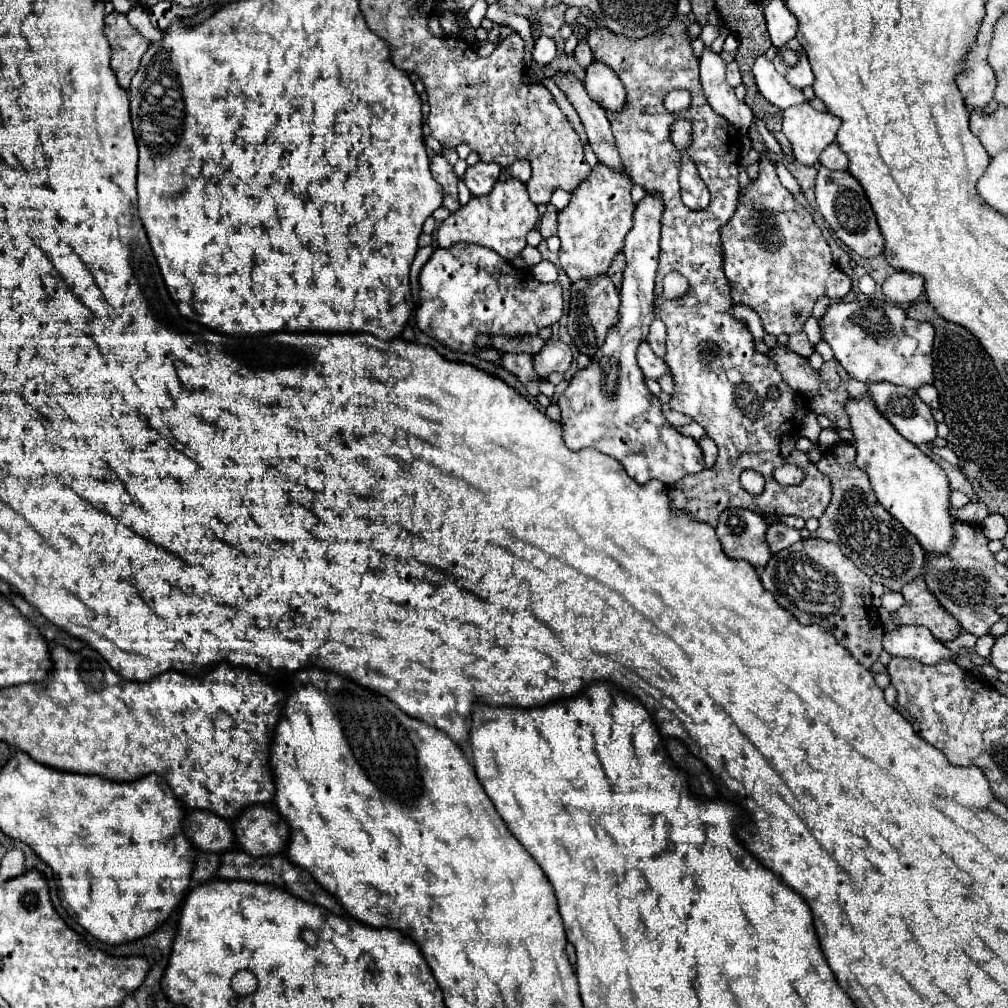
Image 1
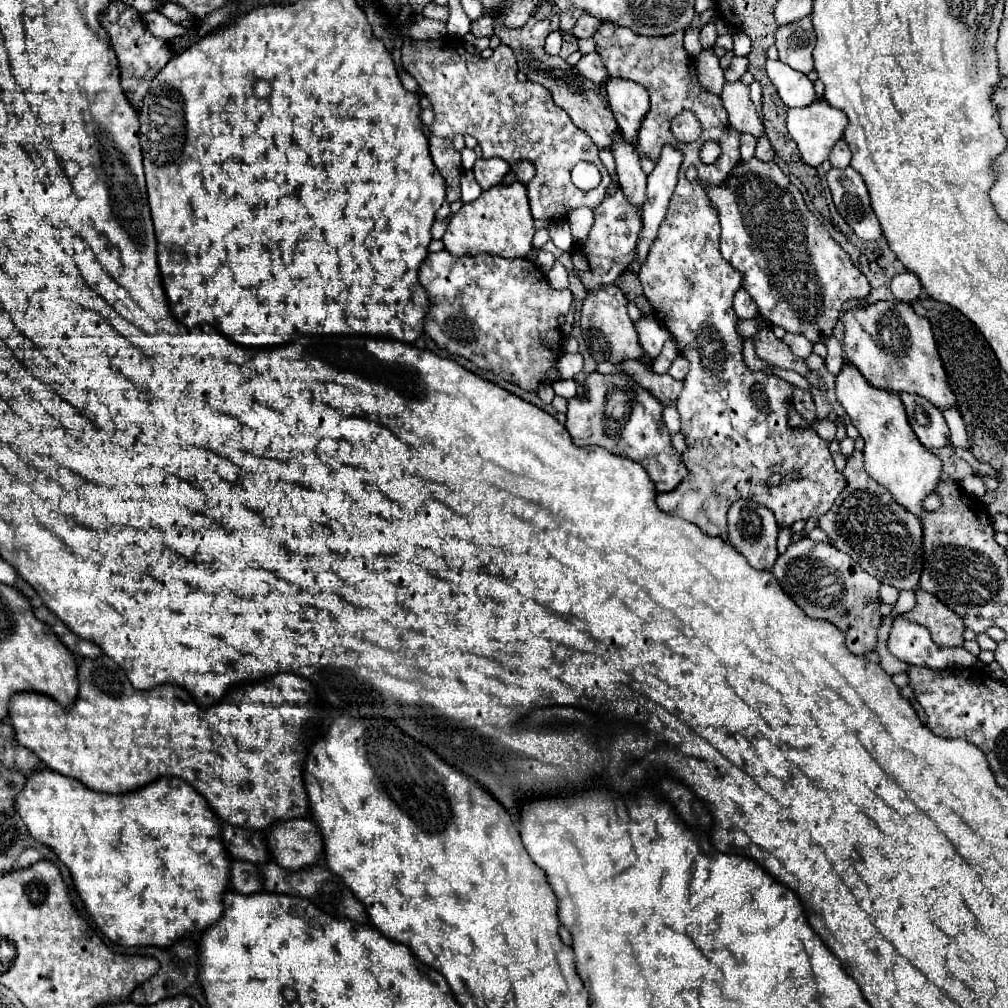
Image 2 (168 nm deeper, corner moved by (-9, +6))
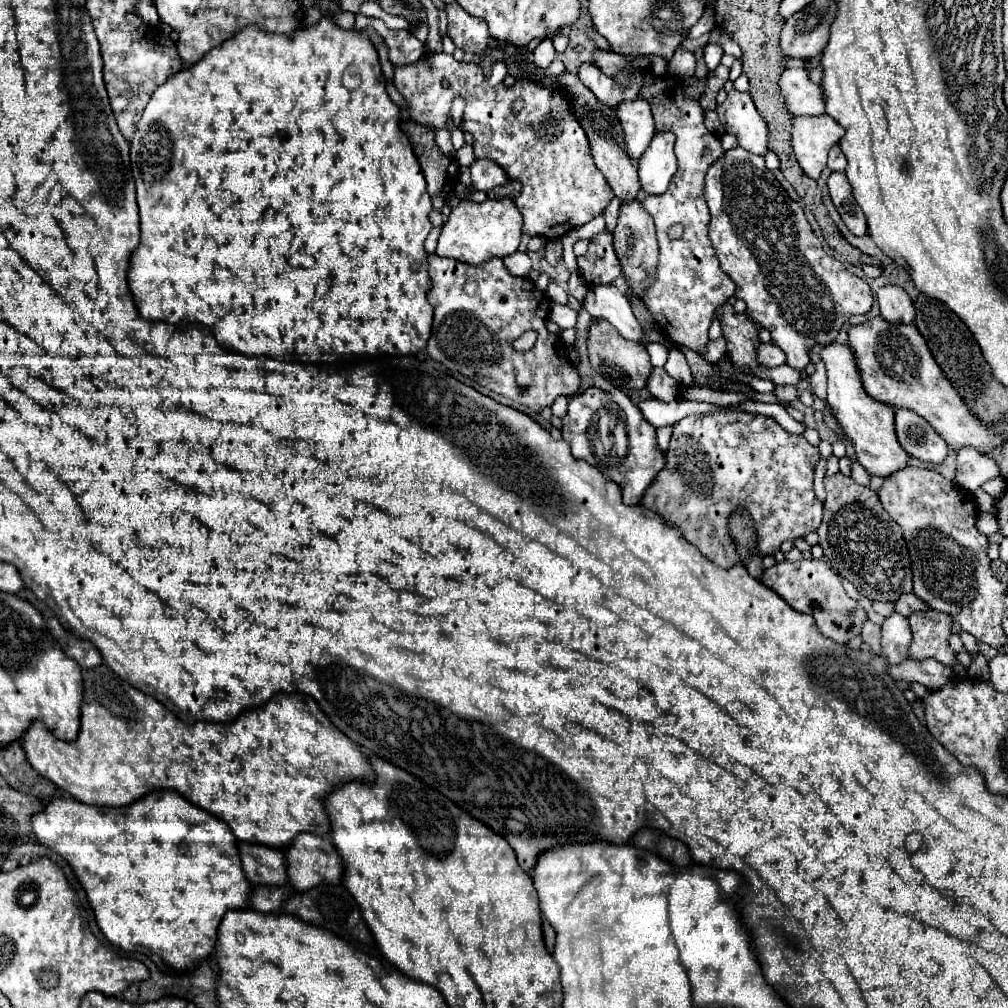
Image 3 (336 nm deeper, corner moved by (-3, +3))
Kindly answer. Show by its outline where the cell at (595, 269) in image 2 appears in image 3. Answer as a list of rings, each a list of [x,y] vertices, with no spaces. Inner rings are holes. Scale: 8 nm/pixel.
[[[602,231],[590,239],[586,255],[578,257],[578,269],[586,285],[610,285],[622,275],[622,265],[614,251],[614,233]]]

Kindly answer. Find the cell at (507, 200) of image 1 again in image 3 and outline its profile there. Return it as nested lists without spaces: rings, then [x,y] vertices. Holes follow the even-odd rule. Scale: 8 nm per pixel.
[[[510,197],[488,199],[484,203],[460,201],[442,227],[436,255],[450,257],[468,265],[480,265],[492,257],[516,253],[522,237],[522,215]]]

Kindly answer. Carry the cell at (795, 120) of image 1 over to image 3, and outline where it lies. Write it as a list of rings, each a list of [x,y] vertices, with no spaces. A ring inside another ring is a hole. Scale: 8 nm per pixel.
[[[828,115],[794,117],[792,119],[792,147],[794,155],[806,175],[818,179],[826,167],[828,151],[844,135],[844,127]]]

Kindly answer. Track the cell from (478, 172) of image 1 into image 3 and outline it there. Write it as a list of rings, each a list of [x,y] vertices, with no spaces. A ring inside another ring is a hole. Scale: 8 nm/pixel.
[[[490,159],[474,161],[470,165],[470,173],[472,173],[472,187],[478,191],[490,191],[490,189],[498,187],[500,183],[508,181],[506,171],[500,169],[500,165],[492,163]]]

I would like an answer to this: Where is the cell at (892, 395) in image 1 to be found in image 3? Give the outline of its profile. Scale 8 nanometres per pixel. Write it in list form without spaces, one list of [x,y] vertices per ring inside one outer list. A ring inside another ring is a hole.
[[[896,409],[896,435],[910,457],[928,463],[942,463],[950,453],[948,443],[930,427],[930,423],[910,409]]]

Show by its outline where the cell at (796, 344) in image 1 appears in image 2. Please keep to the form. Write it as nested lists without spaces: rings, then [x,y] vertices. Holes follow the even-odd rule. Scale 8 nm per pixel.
[[[784,334],[782,342],[790,348],[790,352],[798,358],[808,358],[812,352],[812,342],[806,340],[806,336],[798,336],[798,334]]]

